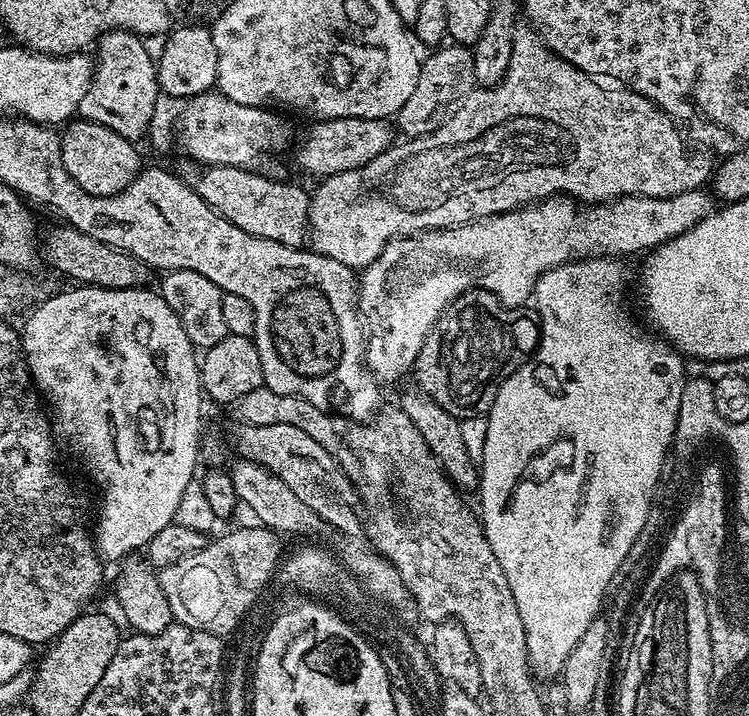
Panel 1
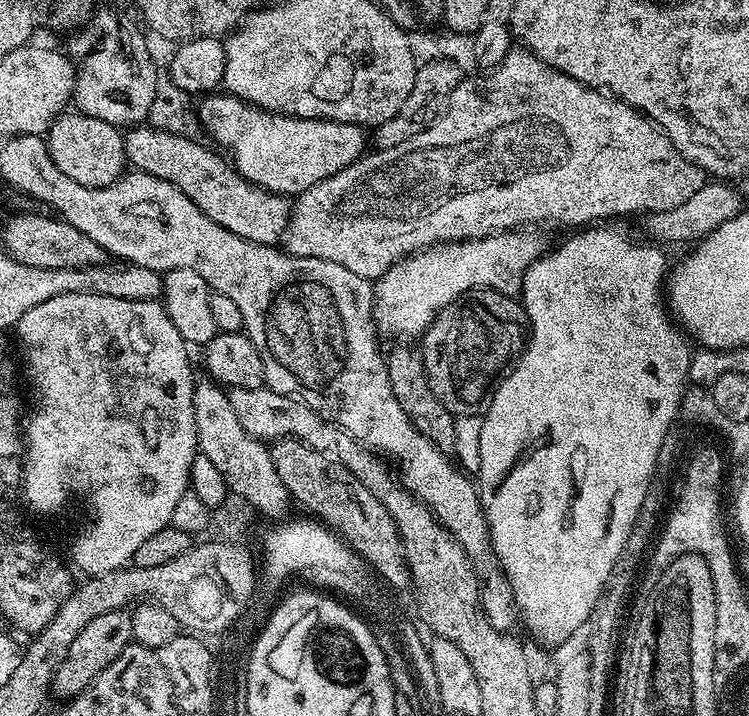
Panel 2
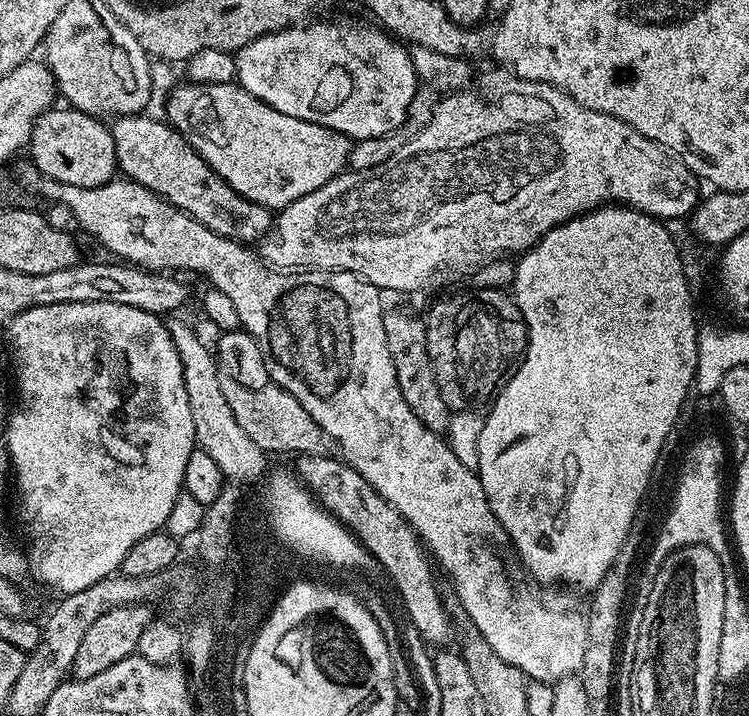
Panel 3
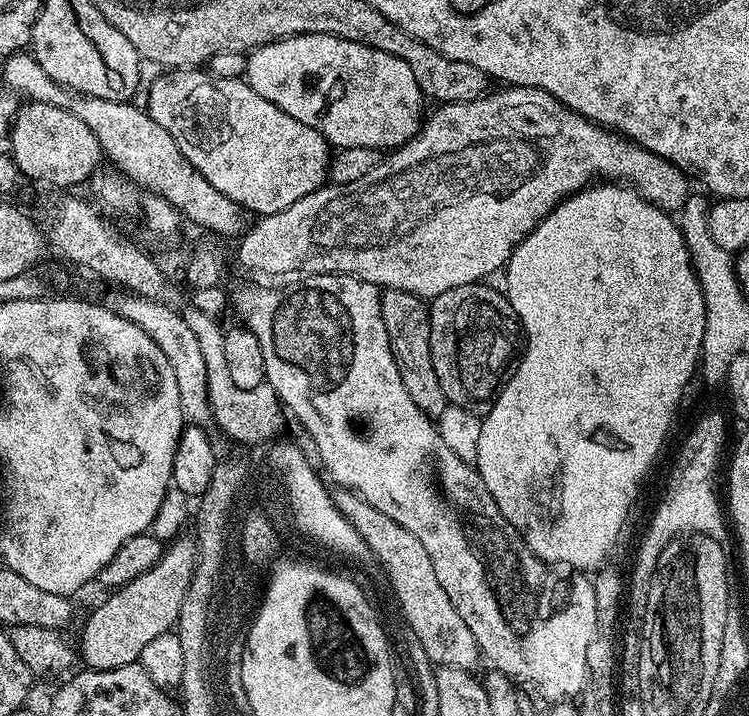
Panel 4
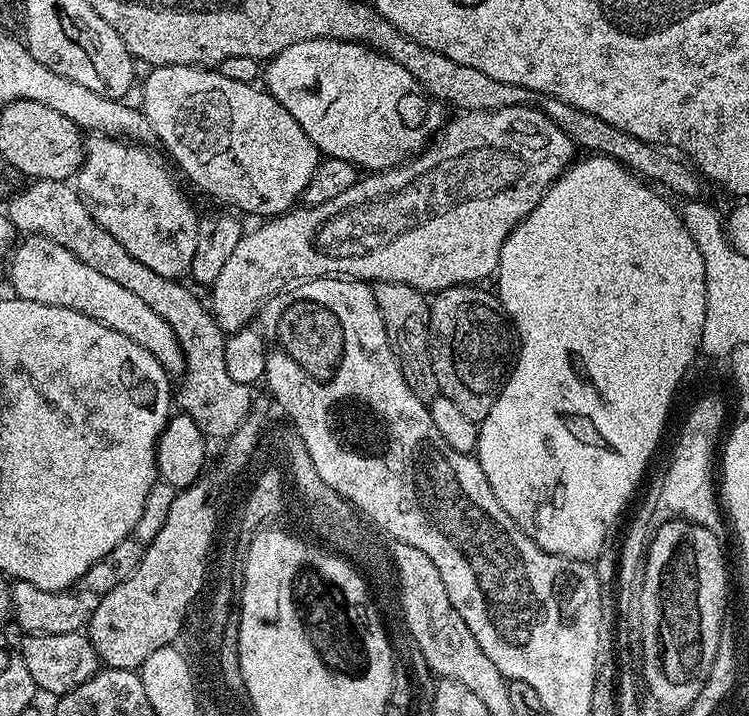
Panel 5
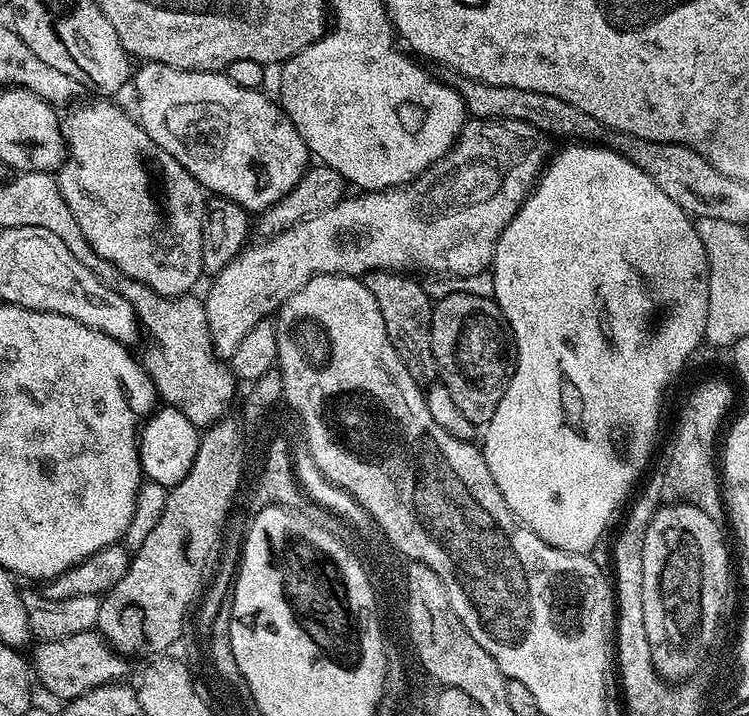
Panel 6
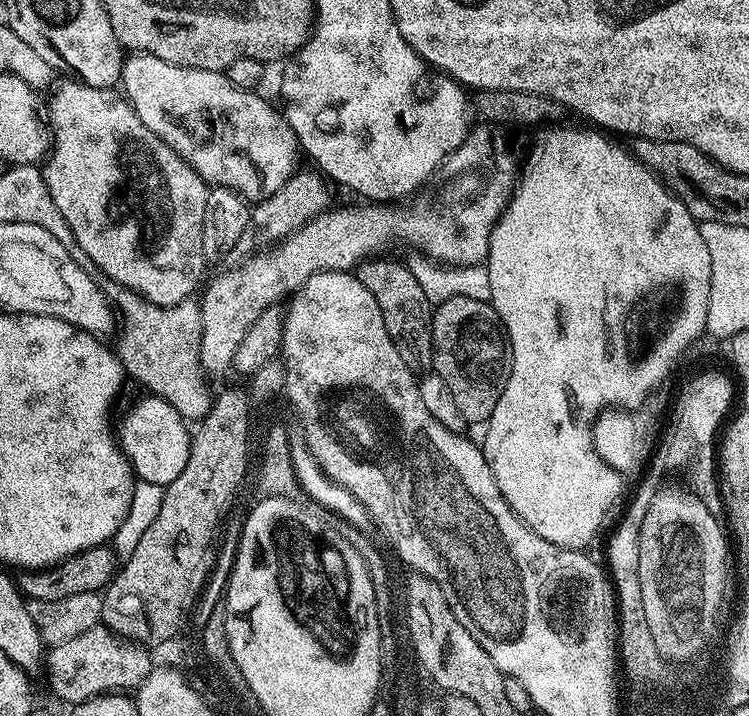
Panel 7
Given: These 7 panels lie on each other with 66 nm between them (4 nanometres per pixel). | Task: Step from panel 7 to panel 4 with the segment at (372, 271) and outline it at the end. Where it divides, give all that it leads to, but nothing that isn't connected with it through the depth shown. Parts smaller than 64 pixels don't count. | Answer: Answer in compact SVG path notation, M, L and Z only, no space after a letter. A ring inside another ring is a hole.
M386 288L380 293L380 309L390 350L396 359L398 374L402 374L402 386L406 386L406 394L410 394L418 410L422 410L427 416L439 417L449 402L442 394L442 386L438 386L438 374L434 374L434 362L430 354L428 304L406 290Z

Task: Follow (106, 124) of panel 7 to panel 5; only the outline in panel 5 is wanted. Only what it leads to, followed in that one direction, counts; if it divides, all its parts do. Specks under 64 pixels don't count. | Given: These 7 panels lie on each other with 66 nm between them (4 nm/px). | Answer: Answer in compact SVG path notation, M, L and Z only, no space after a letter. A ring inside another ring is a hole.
M89 135L84 145L84 160L74 177L74 187L94 222L109 232L135 260L142 262L142 266L150 266L150 270L162 278L180 280L183 272L185 275L192 266L194 242L198 240L198 212L192 209L163 160L144 147L148 146L115 136Z

